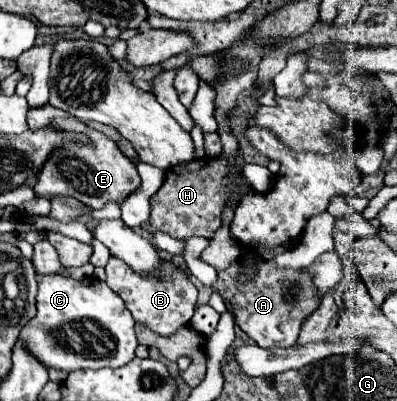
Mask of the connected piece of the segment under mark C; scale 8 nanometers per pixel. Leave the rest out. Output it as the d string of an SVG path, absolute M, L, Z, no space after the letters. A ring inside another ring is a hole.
M46 274L40 276L38 282L38 296L36 296L36 316L20 330L20 340L26 344L26 350L40 360L46 368L56 368L62 372L74 372L80 368L120 368L128 364L134 358L134 350L138 346L136 334L134 334L134 318L130 310L124 306L124 300L120 300L106 282L102 280L88 280L88 282L78 282L68 276L60 274ZM76 320L94 320L102 328L102 338L104 346L110 346L110 354L98 356L98 358L86 358L76 352L64 350L64 346L58 344L54 338L54 332L64 326L64 322L76 322Z

